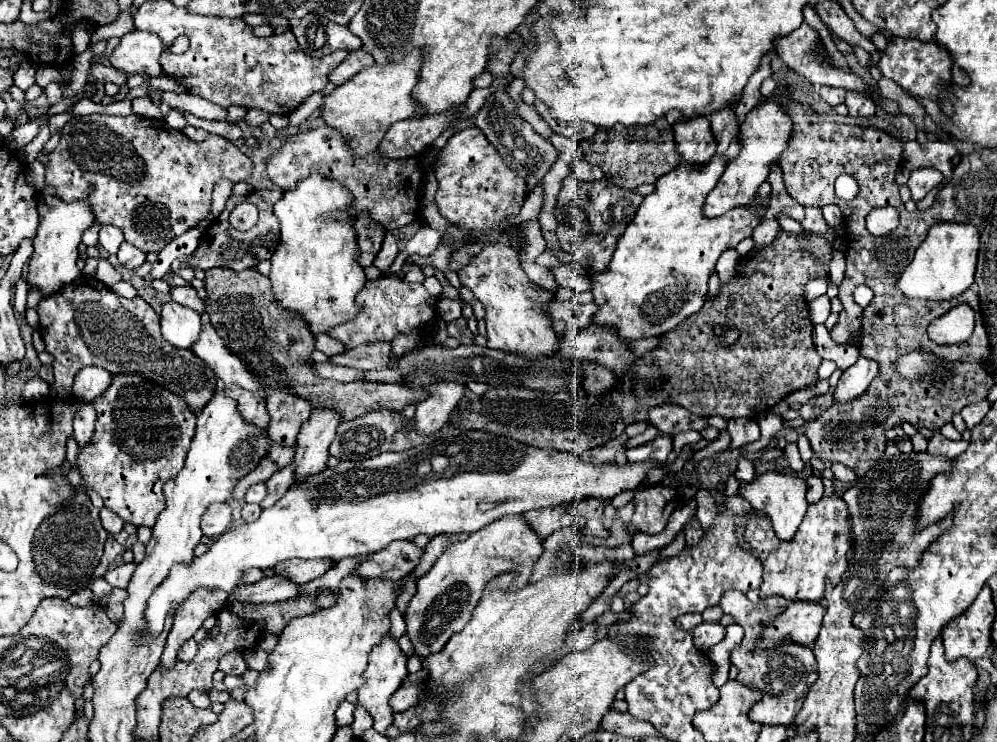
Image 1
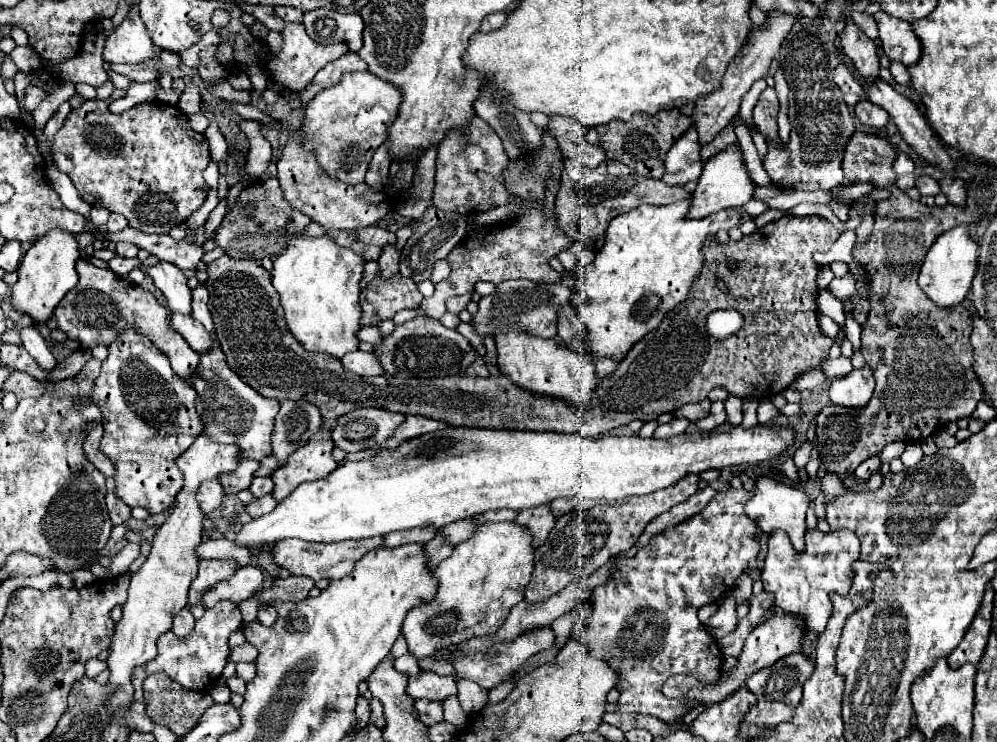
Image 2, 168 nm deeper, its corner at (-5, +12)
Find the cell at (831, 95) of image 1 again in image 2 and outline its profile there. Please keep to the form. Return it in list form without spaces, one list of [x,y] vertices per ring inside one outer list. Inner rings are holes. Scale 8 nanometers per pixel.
[[[840,64],[840,66],[834,70],[834,82],[838,84],[838,88],[840,88],[844,94],[846,94],[846,92],[852,92],[852,94],[858,94],[858,96],[864,94],[862,86],[854,80],[854,76],[850,74],[850,70],[848,70],[844,64]]]

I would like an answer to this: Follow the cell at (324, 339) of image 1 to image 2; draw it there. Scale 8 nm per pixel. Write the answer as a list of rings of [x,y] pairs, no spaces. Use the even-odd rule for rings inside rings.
[[[372,326],[372,328],[362,328],[360,334],[358,334],[358,340],[360,342],[368,342],[372,346],[376,346],[380,342],[382,334],[380,334],[380,328],[378,326]]]

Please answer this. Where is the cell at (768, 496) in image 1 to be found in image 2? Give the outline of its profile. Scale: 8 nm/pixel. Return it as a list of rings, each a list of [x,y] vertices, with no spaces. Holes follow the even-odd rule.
[[[756,478],[756,488],[754,488],[754,496],[748,500],[746,504],[746,514],[750,516],[750,520],[756,522],[756,526],[770,536],[774,530],[784,530],[790,536],[790,542],[794,546],[794,550],[802,552],[804,550],[804,532],[806,532],[806,510],[808,510],[808,496],[804,494],[804,490],[800,486],[792,486],[792,484],[784,484],[778,482],[774,478]]]

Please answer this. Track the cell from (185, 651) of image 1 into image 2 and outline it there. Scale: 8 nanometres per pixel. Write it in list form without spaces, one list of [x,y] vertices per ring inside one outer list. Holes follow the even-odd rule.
[[[184,608],[182,612],[178,612],[174,616],[174,624],[172,624],[172,632],[178,636],[178,638],[184,638],[190,634],[190,630],[194,628],[194,616],[190,614],[188,608]]]

